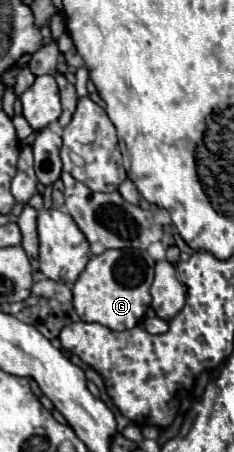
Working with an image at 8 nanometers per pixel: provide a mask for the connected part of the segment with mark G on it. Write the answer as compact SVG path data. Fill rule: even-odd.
M105 250L93 256L73 286L73 306L83 322L97 322L111 330L135 328L149 310L153 268L137 250Z

